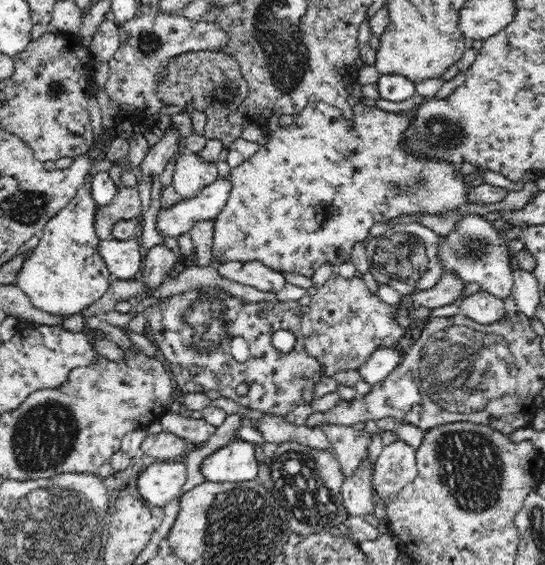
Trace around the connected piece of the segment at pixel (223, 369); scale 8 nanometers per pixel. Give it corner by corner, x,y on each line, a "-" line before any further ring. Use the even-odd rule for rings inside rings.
204,288
168,297
144,313
147,315
146,326
150,328
150,337
154,338
154,344
162,352
162,356
170,362
170,374
174,375
182,393
218,391
222,397
229,398
238,405
258,410
260,413
271,412
286,417
300,406
310,405
315,400
316,387
323,377
323,366
317,358
308,355
303,347
301,317
304,315
300,307
298,301
280,302
276,299
264,303
242,302
239,298
228,296
219,290
-
278,330
288,330
295,336
296,342
292,350
280,351
274,345
272,336
-
234,335
243,336
249,344
249,355
244,362
238,362
230,355
229,339
-
190,364
198,366
196,376
190,376
188,373
-
240,384
246,384
248,387
248,392
242,396
236,392

